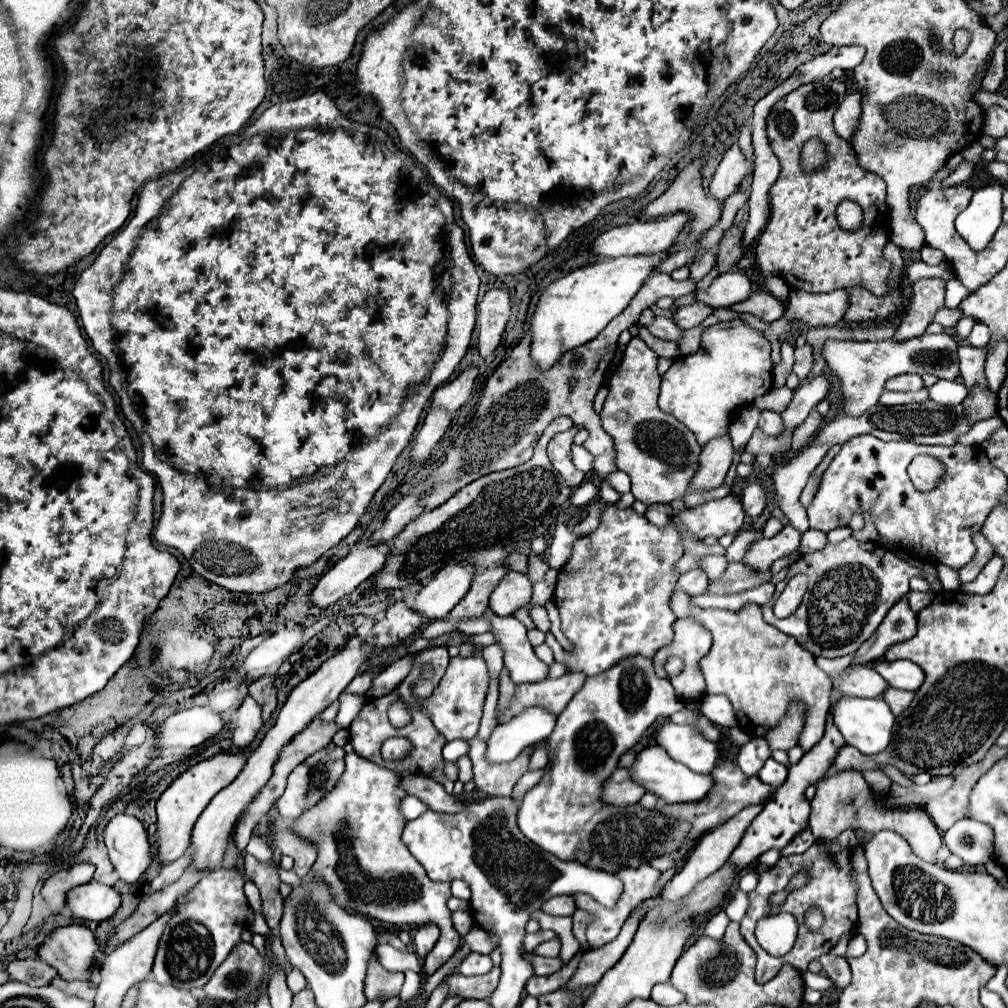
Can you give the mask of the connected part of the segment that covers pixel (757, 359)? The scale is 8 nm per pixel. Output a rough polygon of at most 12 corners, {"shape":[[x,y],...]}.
{"shape":[[740,318],[702,332],[658,406],[700,446],[772,388],[770,342]]}

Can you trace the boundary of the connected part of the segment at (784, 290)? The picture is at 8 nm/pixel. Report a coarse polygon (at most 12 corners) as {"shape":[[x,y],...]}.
{"shape":[[768,278],[766,290],[776,298],[788,298],[788,284],[782,278]]}

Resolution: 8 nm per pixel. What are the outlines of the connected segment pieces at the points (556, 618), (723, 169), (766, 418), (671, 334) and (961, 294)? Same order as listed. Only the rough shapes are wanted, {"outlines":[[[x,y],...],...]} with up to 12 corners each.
{"outlines":[[[555,603],[545,605],[551,622],[550,632],[565,651],[573,645],[561,631],[559,611]],[[732,144],[712,176],[710,194],[724,202],[752,164]],[[760,412],[758,426],[770,434],[780,436],[784,424],[776,412]],[[656,316],[650,326],[652,336],[678,340],[680,328],[670,320]],[[960,280],[946,284],[946,308],[958,308],[970,290]]]}

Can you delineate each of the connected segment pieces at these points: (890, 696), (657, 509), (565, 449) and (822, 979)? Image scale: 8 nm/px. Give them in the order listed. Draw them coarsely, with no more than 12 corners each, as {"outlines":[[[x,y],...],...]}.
{"outlines":[[[888,688],[882,700],[892,714],[902,714],[914,698],[914,692]],[[648,506],[648,522],[664,528],[672,522],[670,506]],[[576,428],[556,434],[548,458],[570,488],[578,488],[584,472],[570,456]],[[802,974],[812,990],[830,992],[834,982],[826,974]]]}

